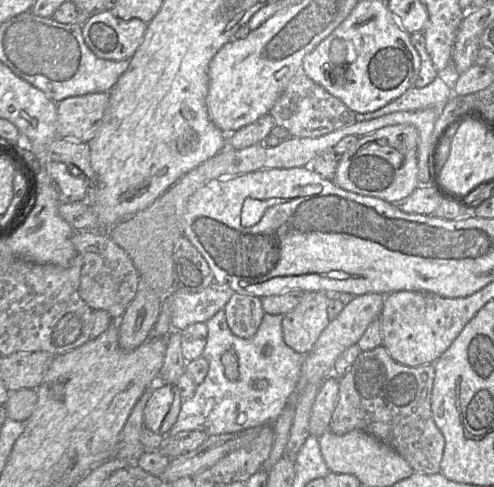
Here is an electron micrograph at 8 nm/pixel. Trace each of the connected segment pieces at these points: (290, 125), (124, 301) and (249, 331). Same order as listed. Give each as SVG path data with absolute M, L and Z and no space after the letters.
M303 71L290 80L269 114L274 118L277 126L289 131L291 137L316 138L357 122L357 113L310 79Z
M74 231L71 241L84 262L80 276L80 297L93 310L104 310L113 319L120 319L139 287L140 276L131 258L103 231Z
M236 292L227 302L225 312L232 333L245 339L257 332L265 314L262 298Z

